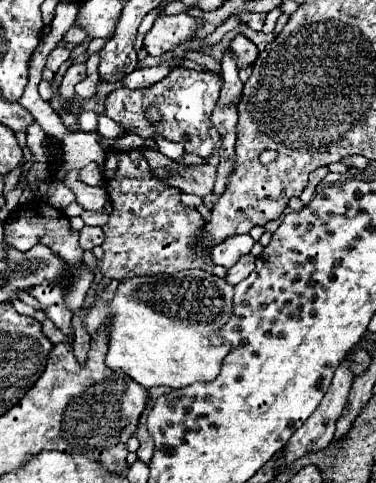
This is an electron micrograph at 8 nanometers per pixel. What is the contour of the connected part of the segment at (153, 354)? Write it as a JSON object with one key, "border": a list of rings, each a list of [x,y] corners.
{"border":[[[186,269],[172,275],[150,275],[150,277],[134,275],[132,279],[120,281],[114,299],[112,301],[98,299],[92,307],[86,309],[82,323],[92,339],[96,337],[96,331],[100,331],[102,327],[108,331],[106,367],[122,369],[142,387],[166,385],[178,389],[196,381],[210,381],[220,373],[222,359],[224,355],[228,355],[230,347],[210,345],[208,333],[212,329],[220,329],[230,319],[230,309],[232,309],[232,285],[212,275],[210,271]]]}

